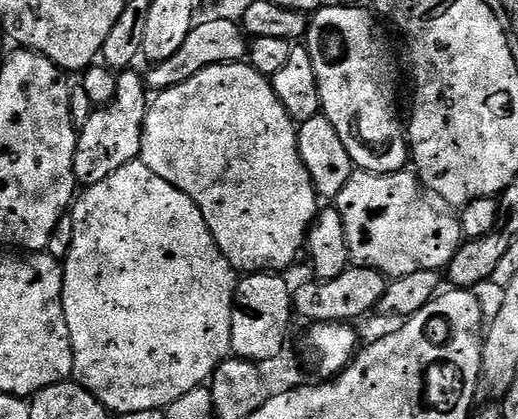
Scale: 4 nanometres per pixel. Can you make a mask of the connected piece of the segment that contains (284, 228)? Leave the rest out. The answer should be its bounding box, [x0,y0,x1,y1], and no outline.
[139,63,318,275]

